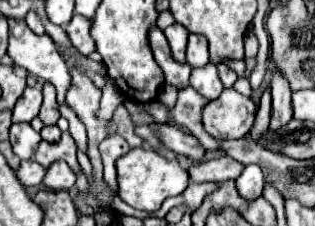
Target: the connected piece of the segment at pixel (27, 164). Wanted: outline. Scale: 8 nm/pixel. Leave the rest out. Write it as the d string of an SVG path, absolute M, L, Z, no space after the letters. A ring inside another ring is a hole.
M22 160L16 176L24 186L40 186L44 180L46 168L42 168L36 160Z

